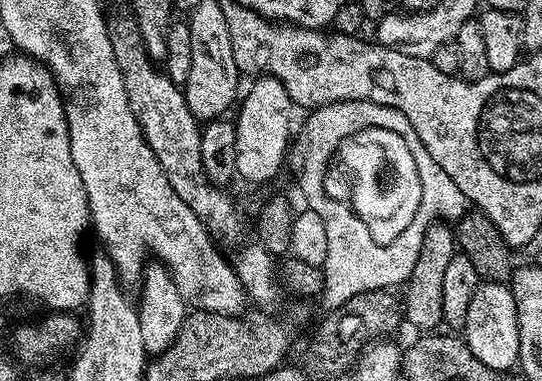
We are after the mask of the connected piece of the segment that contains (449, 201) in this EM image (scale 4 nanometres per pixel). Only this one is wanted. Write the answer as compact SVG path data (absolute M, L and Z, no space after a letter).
M349 101L335 102L331 105L318 107L306 115L305 122L305 144L303 146L303 170L301 172L301 192L305 198L304 205L311 211L318 213L323 220L326 231L329 230L329 222L333 218L325 218L325 214L341 214L345 222L353 222L353 230L364 230L363 220L354 215L353 210L345 204L332 203L318 186L318 178L323 176L324 164L328 157L328 152L333 152L343 141L349 140L353 134L366 130L369 127L387 128L390 132L395 132L403 144L407 144L407 149L416 155L417 165L420 167L418 182L421 185L420 210L414 217L414 230L401 242L399 249L405 250L405 254L413 254L413 261L419 258L419 249L422 247L421 236L425 234L425 229L432 222L455 222L464 217L467 213L467 203L463 192L455 188L455 180L439 168L439 164L431 162L431 152L421 146L419 136L415 136L415 128L403 116L403 112L392 110L386 106L377 106L372 101Z

